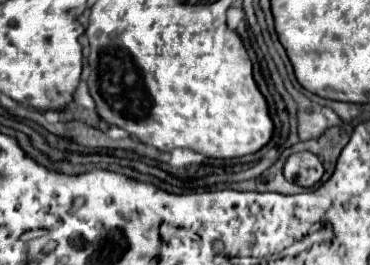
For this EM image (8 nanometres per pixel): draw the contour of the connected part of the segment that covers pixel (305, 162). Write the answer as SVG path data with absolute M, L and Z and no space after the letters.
M296 152L290 154L284 162L282 174L288 182L294 182L302 188L311 188L320 182L322 178L322 162L312 152Z

